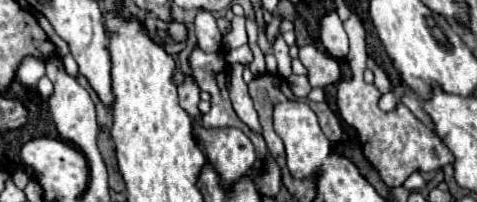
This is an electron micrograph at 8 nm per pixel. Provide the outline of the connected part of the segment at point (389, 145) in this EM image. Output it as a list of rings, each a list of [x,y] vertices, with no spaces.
[[[370,57],[367,58],[367,67],[374,73],[375,86],[364,82],[364,78],[362,78],[364,66],[362,68],[352,66],[352,78],[346,82],[342,80],[338,84],[336,100],[338,100],[338,110],[340,110],[342,120],[346,124],[350,124],[352,128],[356,128],[360,144],[362,144],[362,152],[368,158],[368,162],[376,168],[380,178],[388,186],[402,186],[402,182],[416,170],[432,172],[432,170],[440,170],[442,166],[454,162],[452,154],[442,144],[442,140],[432,134],[434,124],[428,114],[424,112],[417,97],[403,96],[401,100],[404,106],[400,106],[398,110],[394,110],[390,114],[382,112],[378,108],[380,92],[383,94],[390,91],[392,85],[383,69]]]

